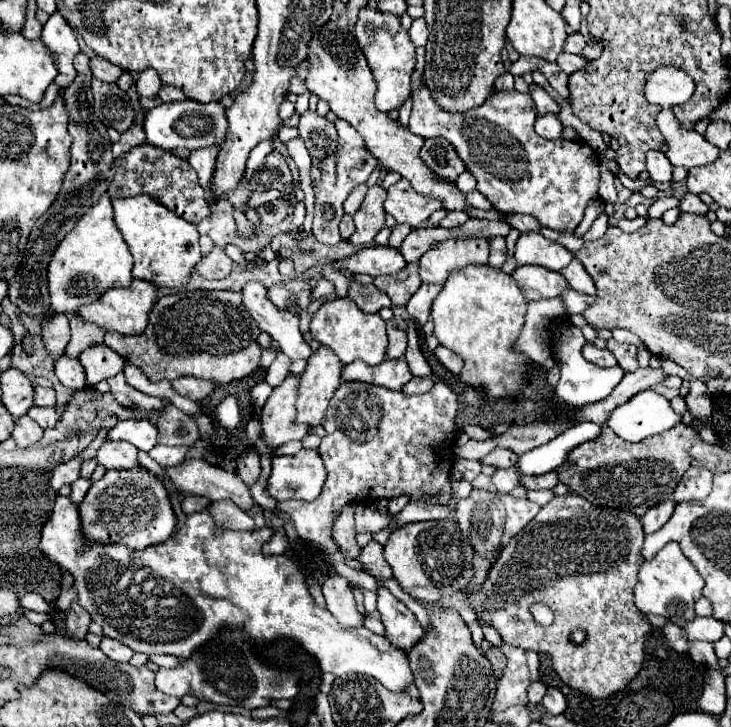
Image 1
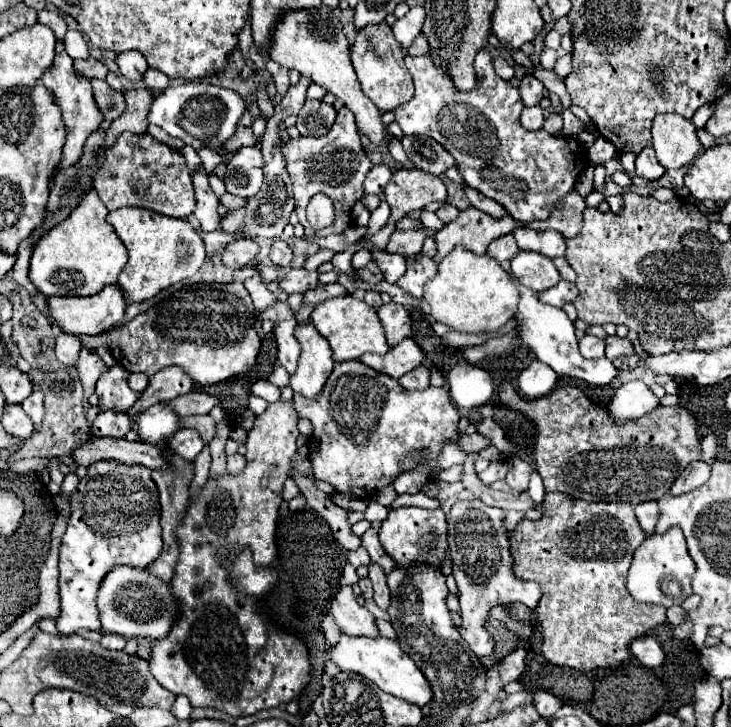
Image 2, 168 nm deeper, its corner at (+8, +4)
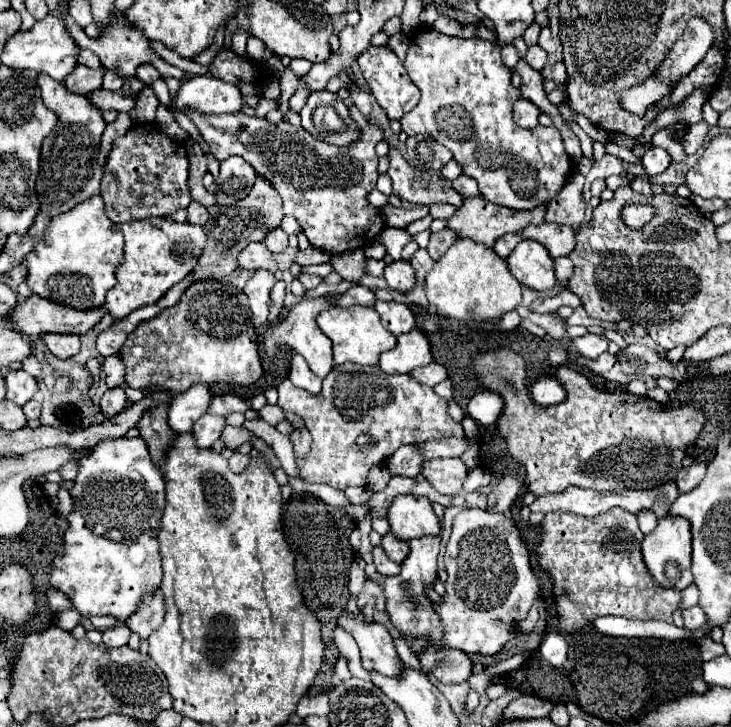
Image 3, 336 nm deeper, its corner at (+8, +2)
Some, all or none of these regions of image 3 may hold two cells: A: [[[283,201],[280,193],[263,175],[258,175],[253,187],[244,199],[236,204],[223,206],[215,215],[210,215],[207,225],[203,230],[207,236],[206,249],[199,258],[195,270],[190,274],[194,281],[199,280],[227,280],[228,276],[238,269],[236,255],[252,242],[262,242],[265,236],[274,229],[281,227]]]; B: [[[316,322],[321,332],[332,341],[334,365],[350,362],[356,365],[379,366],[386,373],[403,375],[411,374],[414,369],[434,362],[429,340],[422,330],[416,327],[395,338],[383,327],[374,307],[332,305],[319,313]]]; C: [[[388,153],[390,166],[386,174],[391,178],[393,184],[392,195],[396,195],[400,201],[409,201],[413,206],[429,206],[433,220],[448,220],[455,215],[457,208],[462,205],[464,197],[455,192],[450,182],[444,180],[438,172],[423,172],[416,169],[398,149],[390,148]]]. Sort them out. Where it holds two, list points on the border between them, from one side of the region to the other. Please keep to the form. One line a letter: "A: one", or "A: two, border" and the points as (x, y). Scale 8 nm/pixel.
A: one
B: two, border (396, 338), (396, 344), (378, 358), (378, 365)
C: two, border (429, 206), (433, 203), (448, 203), (456, 208)

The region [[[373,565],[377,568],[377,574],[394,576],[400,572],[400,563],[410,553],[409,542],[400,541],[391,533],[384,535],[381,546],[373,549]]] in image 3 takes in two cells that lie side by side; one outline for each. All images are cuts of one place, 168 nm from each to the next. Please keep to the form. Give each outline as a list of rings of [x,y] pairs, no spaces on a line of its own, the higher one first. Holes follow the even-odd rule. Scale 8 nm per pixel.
[[[387,533],[382,537],[380,548],[395,564],[403,563],[410,553],[409,542],[400,541],[397,537],[392,536],[391,533]]]
[[[380,546],[373,549],[373,565],[377,568],[377,574],[394,576],[400,572],[400,564],[395,564],[384,553]]]

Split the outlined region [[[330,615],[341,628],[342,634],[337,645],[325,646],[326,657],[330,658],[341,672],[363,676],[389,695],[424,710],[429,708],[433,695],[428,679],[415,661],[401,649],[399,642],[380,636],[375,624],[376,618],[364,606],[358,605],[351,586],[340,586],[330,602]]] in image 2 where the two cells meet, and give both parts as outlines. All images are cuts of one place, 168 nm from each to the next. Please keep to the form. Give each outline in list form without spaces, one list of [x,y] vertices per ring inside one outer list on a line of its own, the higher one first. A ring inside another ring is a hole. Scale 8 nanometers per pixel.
[[[340,586],[330,602],[330,615],[341,628],[342,633],[351,637],[379,637],[379,629],[375,624],[376,618],[358,605],[351,586]]]
[[[341,634],[340,641],[334,646],[325,646],[326,657],[335,663],[341,672],[350,672],[363,676],[371,683],[375,683],[379,690],[394,695],[410,705],[427,709],[432,703],[432,687],[428,683],[419,666],[401,649],[396,640],[379,636],[374,638],[351,637]]]

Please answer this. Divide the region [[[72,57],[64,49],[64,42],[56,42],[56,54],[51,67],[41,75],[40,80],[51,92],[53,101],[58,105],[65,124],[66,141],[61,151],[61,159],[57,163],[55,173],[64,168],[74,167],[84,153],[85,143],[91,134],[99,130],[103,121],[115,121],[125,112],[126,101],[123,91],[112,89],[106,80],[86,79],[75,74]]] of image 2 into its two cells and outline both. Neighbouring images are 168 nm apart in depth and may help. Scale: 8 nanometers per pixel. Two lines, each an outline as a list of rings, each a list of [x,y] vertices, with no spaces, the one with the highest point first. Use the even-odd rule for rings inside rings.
[[[56,42],[56,54],[53,63],[40,77],[44,87],[51,92],[54,103],[58,105],[65,124],[66,141],[61,151],[61,159],[56,165],[55,173],[64,171],[64,168],[74,167],[80,161],[87,139],[99,130],[99,125],[106,120],[95,102],[90,80],[75,74],[73,61],[74,59],[69,57],[64,49],[64,42]]]
[[[90,79],[95,102],[107,121],[115,121],[125,112],[123,91],[112,89],[106,80]]]

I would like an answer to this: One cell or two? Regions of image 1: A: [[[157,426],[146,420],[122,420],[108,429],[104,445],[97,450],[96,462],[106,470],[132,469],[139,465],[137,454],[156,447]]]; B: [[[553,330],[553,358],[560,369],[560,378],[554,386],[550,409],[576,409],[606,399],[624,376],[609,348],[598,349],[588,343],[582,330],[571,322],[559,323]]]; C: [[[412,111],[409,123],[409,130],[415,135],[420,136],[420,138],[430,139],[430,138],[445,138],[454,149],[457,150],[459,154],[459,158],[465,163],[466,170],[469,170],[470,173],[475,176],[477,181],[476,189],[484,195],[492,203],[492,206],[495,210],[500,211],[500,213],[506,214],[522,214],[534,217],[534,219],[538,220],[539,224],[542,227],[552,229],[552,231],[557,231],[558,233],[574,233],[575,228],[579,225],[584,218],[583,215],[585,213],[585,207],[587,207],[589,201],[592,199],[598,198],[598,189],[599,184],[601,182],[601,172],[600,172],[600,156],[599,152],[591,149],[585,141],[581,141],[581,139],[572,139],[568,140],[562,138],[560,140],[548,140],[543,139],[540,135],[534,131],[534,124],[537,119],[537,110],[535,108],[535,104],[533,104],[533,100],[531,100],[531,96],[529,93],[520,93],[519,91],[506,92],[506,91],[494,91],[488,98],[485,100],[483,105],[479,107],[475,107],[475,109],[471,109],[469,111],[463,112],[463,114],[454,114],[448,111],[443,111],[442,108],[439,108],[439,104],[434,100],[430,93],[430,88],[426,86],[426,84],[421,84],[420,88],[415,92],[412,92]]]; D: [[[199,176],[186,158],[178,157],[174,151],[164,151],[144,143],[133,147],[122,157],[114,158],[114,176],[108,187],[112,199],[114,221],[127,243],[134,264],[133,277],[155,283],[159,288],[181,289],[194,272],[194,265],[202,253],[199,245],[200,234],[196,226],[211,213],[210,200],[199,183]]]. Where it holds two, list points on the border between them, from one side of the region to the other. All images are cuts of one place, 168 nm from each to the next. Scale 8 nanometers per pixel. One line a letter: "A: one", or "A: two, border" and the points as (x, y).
A: two, border (104, 443), (109, 440), (124, 440), (132, 443), (138, 449)
B: two, border (587, 342), (581, 348), (584, 358), (598, 366), (617, 366)
C: one
D: two, border (112, 199), (131, 197), (142, 193), (149, 194), (195, 226)

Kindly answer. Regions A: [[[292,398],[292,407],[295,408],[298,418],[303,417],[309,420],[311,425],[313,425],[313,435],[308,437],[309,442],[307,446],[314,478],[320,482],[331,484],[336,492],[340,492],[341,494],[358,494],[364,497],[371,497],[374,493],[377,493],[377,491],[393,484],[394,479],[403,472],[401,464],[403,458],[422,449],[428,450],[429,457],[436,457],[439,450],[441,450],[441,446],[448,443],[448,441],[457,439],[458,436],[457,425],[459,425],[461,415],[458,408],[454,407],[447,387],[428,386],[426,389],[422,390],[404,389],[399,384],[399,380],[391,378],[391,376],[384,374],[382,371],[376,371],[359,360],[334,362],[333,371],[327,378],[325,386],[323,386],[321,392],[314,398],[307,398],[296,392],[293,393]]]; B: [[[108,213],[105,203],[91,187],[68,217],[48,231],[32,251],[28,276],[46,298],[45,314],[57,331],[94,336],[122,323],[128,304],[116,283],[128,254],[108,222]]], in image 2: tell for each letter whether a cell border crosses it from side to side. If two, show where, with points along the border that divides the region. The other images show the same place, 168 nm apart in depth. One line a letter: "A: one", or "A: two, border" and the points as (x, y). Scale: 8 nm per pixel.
A: one
B: two, border (116, 284), (106, 284), (92, 295), (53, 295), (46, 298)

